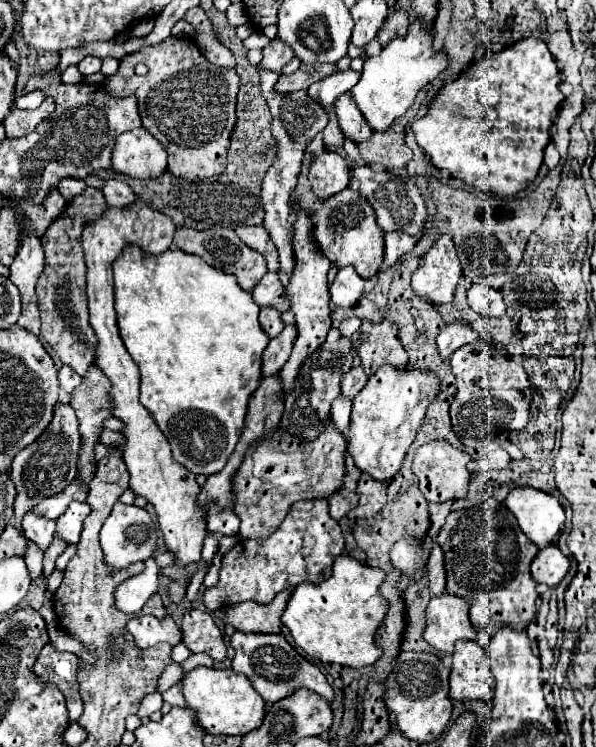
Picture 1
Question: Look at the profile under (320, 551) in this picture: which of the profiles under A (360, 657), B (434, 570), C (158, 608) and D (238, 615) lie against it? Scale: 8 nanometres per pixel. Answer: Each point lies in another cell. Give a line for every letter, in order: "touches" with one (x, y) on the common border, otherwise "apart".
A: touches (324, 579)
B: apart
C: apart
D: touches (259, 602)

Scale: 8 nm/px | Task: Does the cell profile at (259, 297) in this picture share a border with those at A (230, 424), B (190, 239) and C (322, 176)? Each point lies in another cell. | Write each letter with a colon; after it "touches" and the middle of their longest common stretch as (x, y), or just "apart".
A: touches (254, 301)
B: touches (258, 283)
C: apart

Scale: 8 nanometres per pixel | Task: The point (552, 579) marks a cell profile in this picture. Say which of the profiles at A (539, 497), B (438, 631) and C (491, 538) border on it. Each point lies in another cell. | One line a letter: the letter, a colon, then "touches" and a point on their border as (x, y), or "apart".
A: touches (547, 546)
B: apart
C: touches (530, 567)

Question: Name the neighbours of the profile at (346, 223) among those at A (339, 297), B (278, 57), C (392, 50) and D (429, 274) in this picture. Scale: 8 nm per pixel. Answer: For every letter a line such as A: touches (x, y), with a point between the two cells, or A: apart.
A: touches (354, 270)
B: apart
C: apart
D: apart

